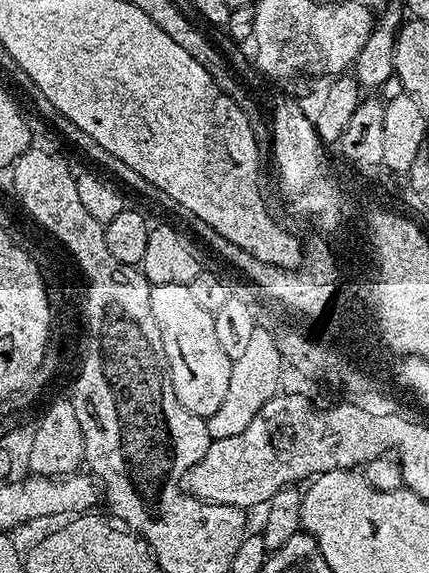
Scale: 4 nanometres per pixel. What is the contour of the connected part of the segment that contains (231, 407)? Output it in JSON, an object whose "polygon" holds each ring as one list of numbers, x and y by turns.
{"polygon":[[255,326,252,329,252,338,248,341,247,351,230,364,230,380,228,393,224,393,224,405,220,405,220,409,216,409,216,413,209,416,211,439,244,433,244,429,248,429,248,421,252,421,252,417,260,413,262,406,272,396,279,394,278,382,282,379,282,369,284,370,284,362,269,333,264,328]]}

